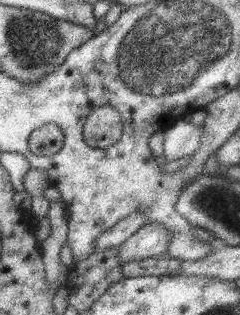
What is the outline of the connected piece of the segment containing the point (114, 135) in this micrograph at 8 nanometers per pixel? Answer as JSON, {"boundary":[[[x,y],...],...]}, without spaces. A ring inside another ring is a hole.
{"boundary":[[[96,106],[83,122],[83,141],[91,149],[102,151],[119,141],[122,134],[121,117],[110,106]]]}

